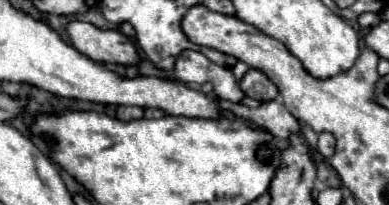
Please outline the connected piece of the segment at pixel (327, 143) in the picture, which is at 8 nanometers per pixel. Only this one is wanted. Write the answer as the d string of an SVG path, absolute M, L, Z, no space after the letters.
M321 133L317 149L323 153L323 157L329 159L335 153L335 137L331 133Z

